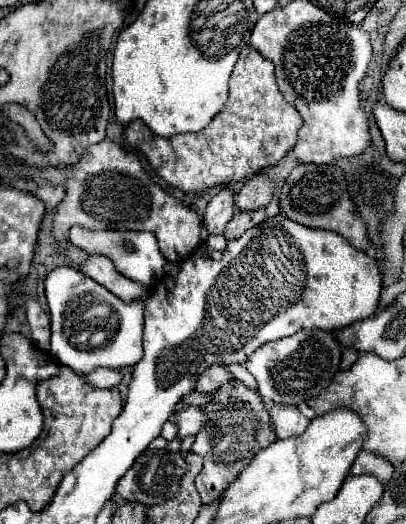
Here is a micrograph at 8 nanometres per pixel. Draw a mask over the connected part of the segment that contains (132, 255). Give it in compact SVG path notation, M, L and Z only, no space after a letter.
M74 225L68 233L70 241L84 249L86 253L102 253L106 257L110 257L116 265L116 269L132 279L132 281L138 281L146 287L154 285L160 277L162 277L162 267L166 263L166 259L162 257L162 253L158 251L158 243L156 243L156 237L150 233L150 231L86 231L84 227L78 227Z

